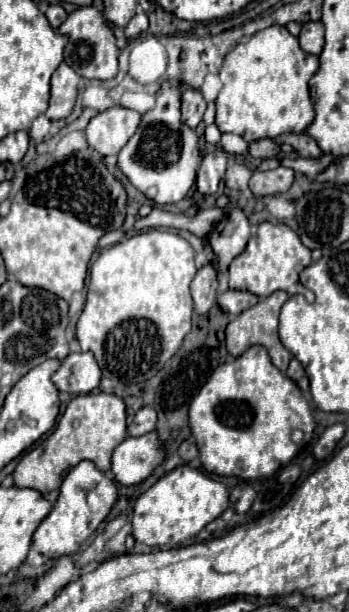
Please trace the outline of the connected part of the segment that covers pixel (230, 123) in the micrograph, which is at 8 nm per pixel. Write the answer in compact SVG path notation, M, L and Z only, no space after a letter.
M272 25L252 35L248 41L238 43L220 69L220 79L224 83L218 99L216 99L216 125L222 133L236 133L244 137L248 143L258 139L274 139L282 133L294 131L302 133L314 121L314 107L308 91L308 81L318 71L318 57L308 55L300 49L298 39L288 33L282 25Z

